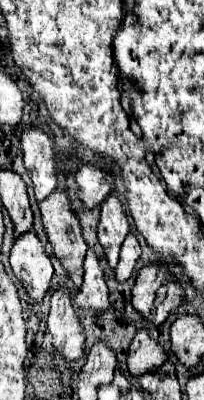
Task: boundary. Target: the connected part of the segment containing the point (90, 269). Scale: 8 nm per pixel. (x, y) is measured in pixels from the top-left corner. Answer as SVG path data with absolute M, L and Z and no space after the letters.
M88 250L84 258L84 284L78 290L74 304L86 312L98 314L108 310L108 286L104 280L104 270L98 256Z

